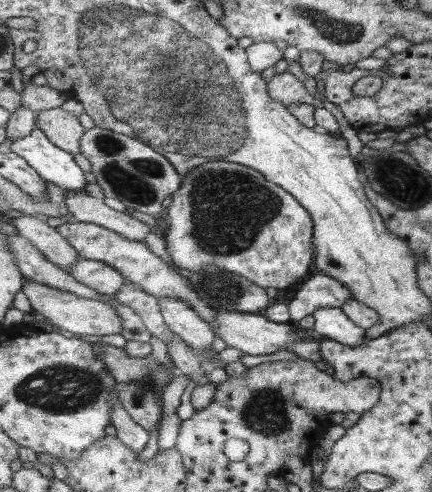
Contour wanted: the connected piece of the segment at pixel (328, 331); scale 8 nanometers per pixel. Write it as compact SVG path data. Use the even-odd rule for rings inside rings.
M320 307L312 314L315 319L313 330L328 339L348 346L365 343L367 330L356 324L342 307Z

